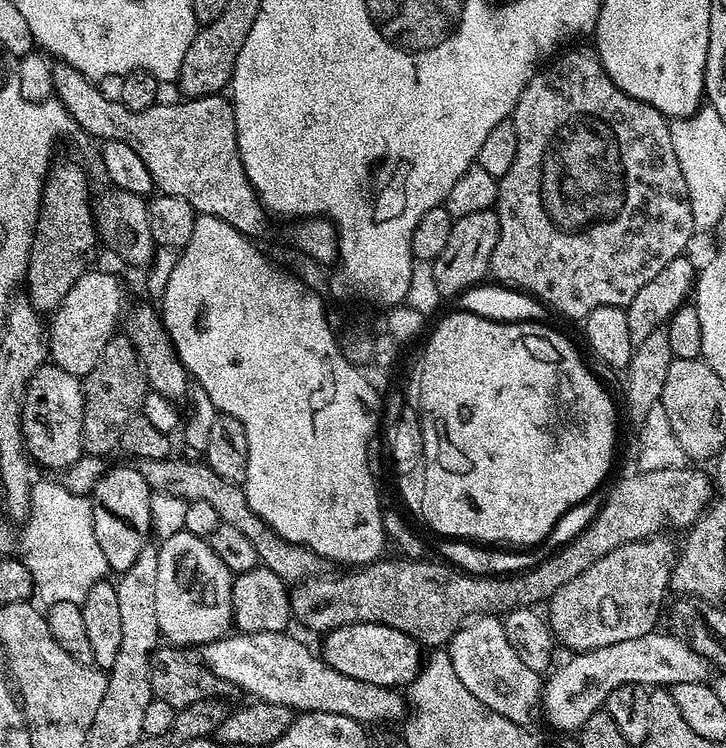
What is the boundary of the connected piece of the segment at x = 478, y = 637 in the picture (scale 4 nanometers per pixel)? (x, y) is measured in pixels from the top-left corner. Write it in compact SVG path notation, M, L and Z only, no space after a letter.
M485 614L465 619L446 645L458 682L490 710L510 718L510 722L527 725L542 704L542 676L537 669L526 666L518 658L512 640L506 638L503 619L496 614Z

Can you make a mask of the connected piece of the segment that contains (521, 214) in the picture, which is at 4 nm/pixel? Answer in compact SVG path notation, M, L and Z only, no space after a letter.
M595 51L568 52L565 56L559 56L544 66L549 68L541 67L533 75L530 83L522 90L510 117L514 130L518 130L518 155L514 157L510 170L506 170L506 174L499 177L500 189L494 210L498 214L500 233L498 246L494 246L490 276L493 281L535 296L541 304L548 305L553 313L561 312L562 315L580 322L598 306L627 309L628 304L634 302L638 290L642 290L642 286L646 286L650 278L655 278L665 266L674 262L674 258L689 251L688 243L692 236L694 237L696 227L694 214L690 210L686 178L682 178L682 166L678 166L678 157L674 155L674 142L670 142L669 117L654 110L654 106L618 90L618 86L614 86L614 82L606 74Z

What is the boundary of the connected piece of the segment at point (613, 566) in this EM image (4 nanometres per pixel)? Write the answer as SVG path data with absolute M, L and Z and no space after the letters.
M657 534L655 536L647 536L644 540L631 540L626 542L622 546L618 546L618 550L610 550L610 554L593 559L590 566L586 566L586 570L582 570L582 574L578 574L578 578L570 578L570 582L566 582L566 586L562 586L555 594L547 601L546 607L546 619L548 621L548 627L552 629L552 635L557 641L560 640L566 647L572 648L573 653L589 652L595 648L601 648L602 646L610 646L614 642L622 642L623 640L629 640L630 638L642 638L642 634L650 634L657 631L658 625L656 624L660 620L660 607L664 604L664 595L669 595L670 585L672 582L672 566L676 563L678 555L678 544L671 540L671 535Z

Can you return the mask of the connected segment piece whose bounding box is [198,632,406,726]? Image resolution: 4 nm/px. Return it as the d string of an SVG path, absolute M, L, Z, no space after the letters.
M236 632L227 636L220 636L214 642L201 644L198 655L211 672L218 674L218 678L225 680L233 689L241 688L249 692L256 700L265 700L281 704L287 708L302 712L329 712L342 714L346 718L359 720L361 724L371 725L371 720L403 721L406 716L406 700L394 688L383 688L366 682L358 682L358 678L349 678L346 674L338 674L319 655L316 656L300 640L295 640L288 632Z

